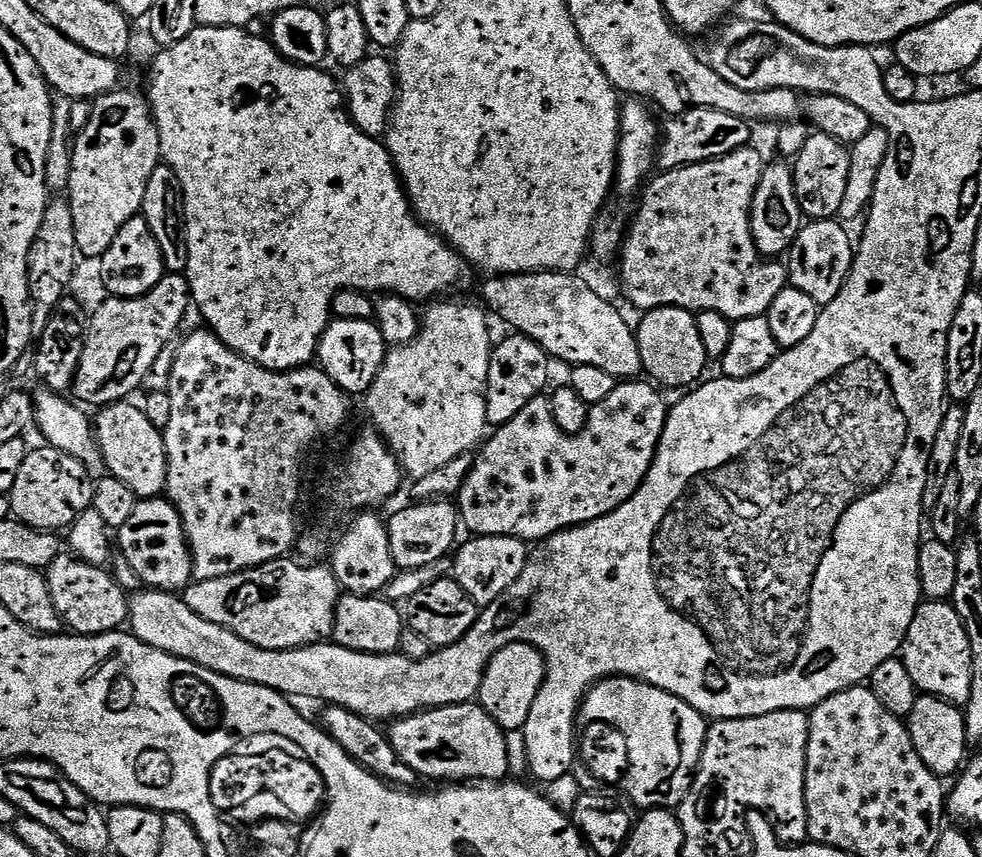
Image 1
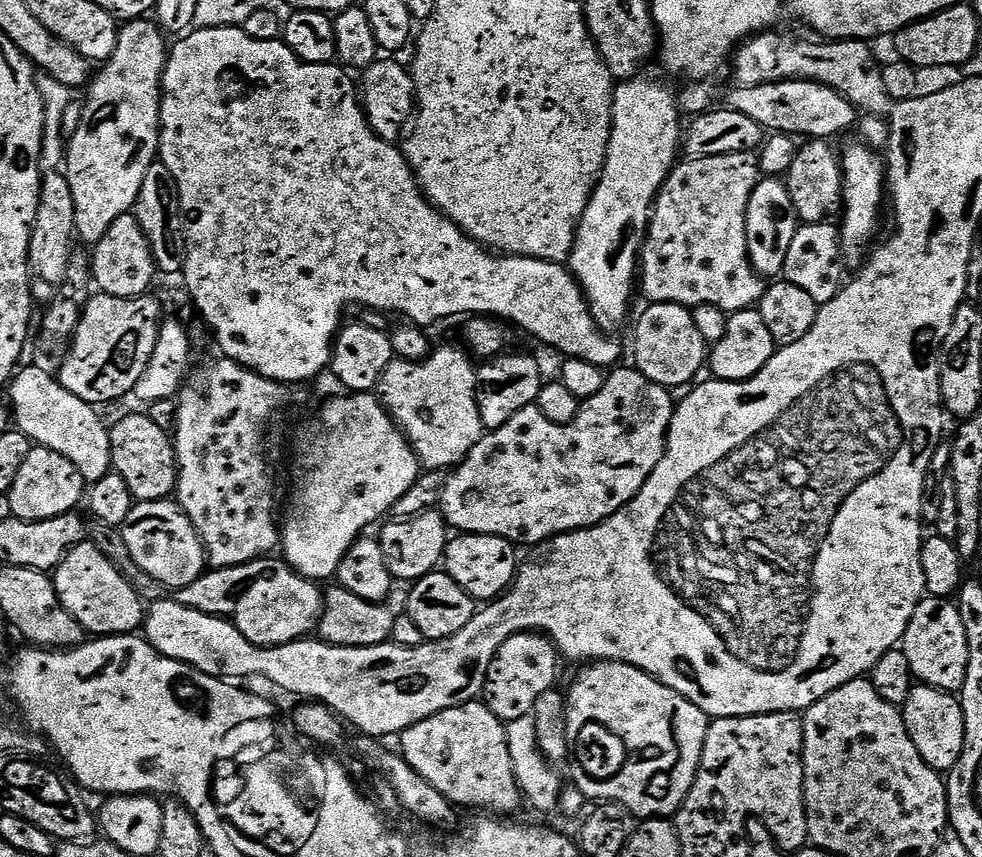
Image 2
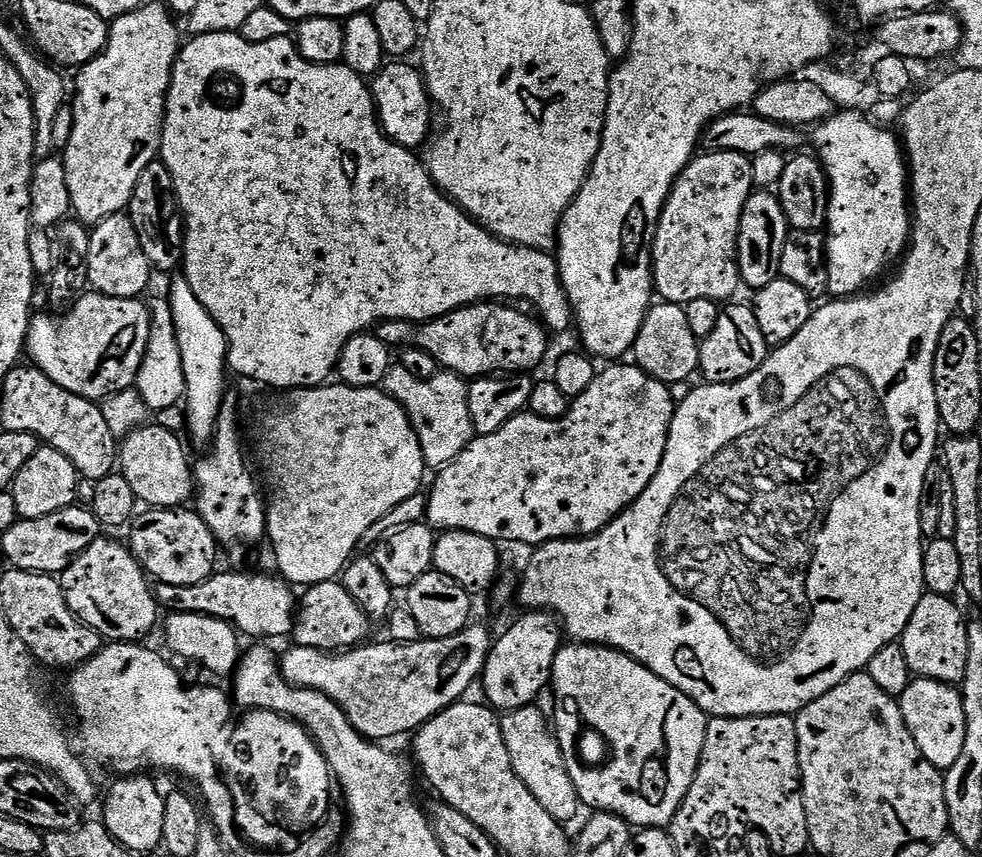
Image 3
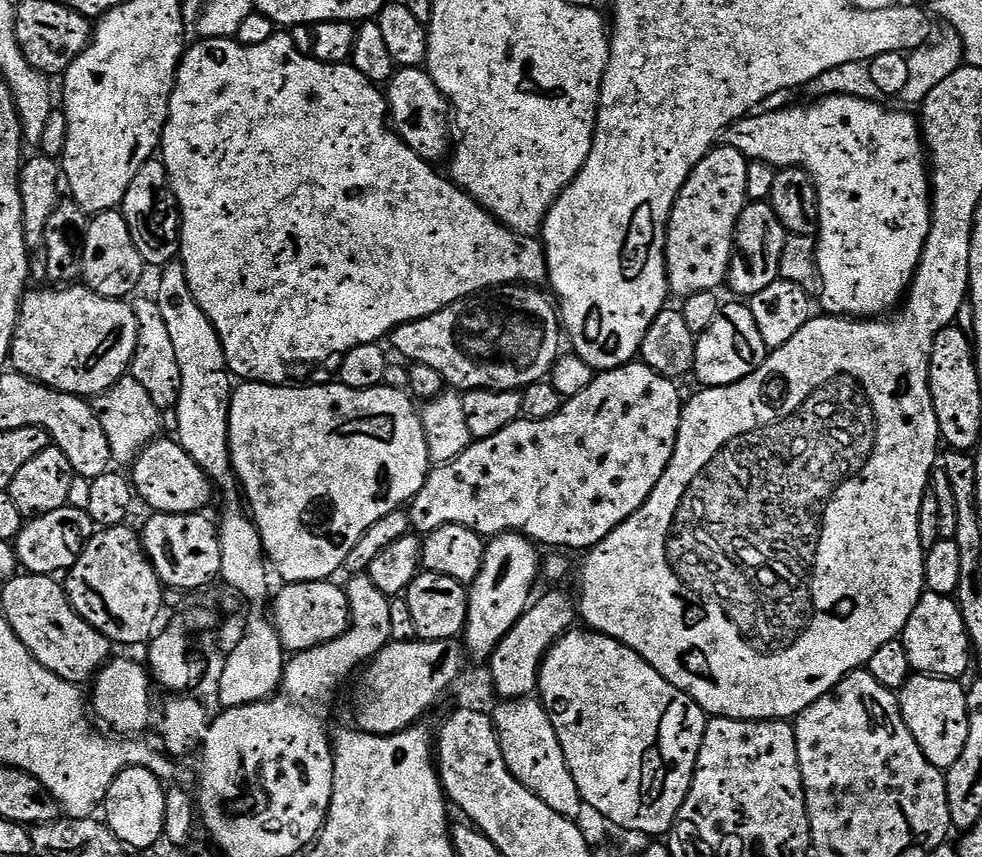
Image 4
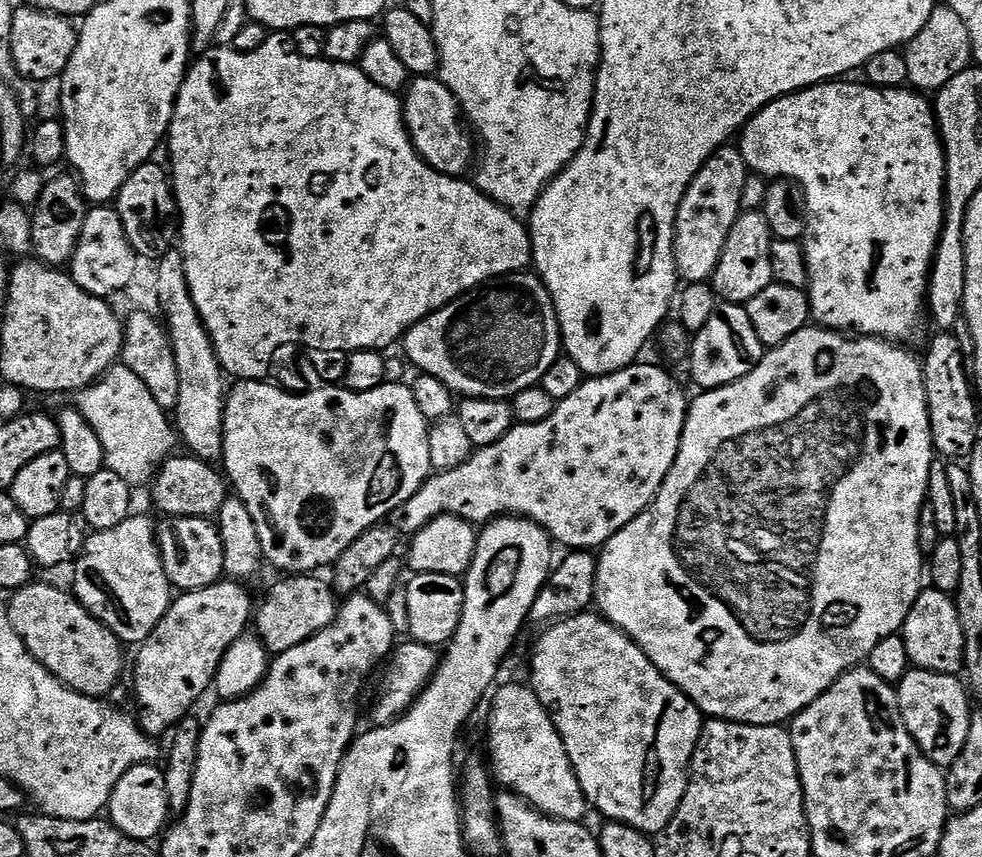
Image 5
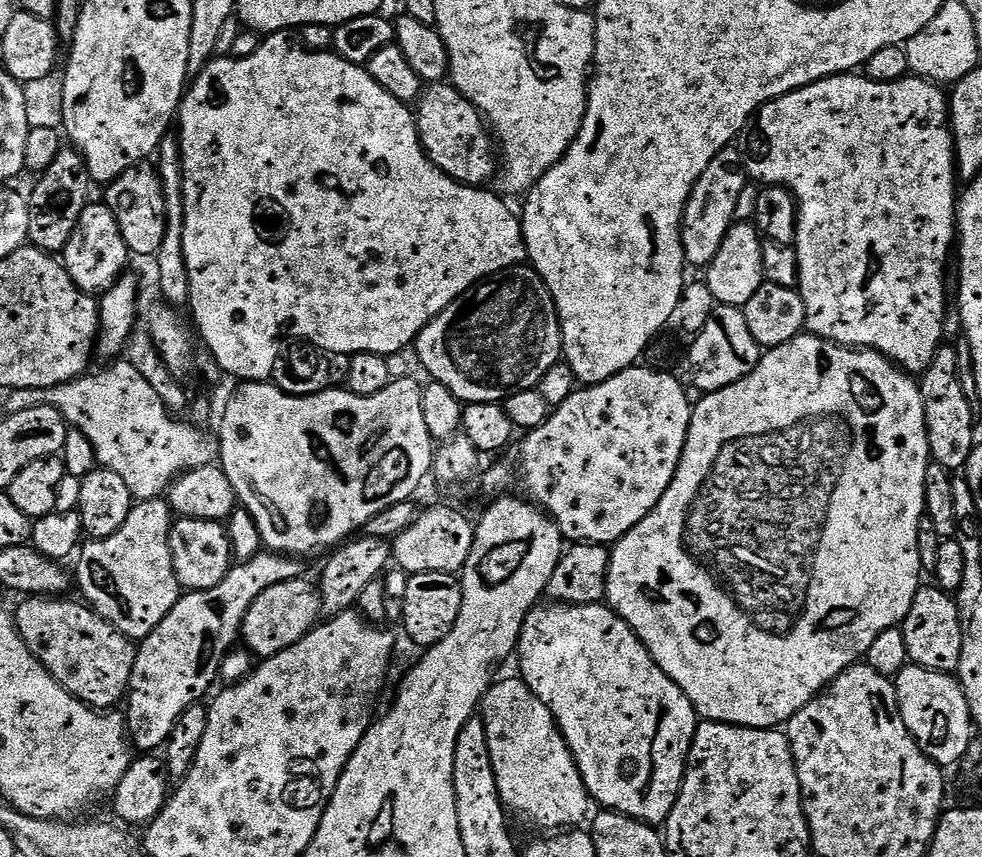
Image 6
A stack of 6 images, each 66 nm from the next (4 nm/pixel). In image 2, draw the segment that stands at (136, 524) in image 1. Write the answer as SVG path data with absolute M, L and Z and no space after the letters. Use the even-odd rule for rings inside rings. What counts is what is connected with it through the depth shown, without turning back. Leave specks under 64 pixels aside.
M175 499L142 500L133 503L126 522L121 524L122 542L126 542L126 550L130 550L130 558L150 578L158 578L165 589L175 590L190 586L206 571L204 544L200 540L198 530L190 522L190 518L180 508Z

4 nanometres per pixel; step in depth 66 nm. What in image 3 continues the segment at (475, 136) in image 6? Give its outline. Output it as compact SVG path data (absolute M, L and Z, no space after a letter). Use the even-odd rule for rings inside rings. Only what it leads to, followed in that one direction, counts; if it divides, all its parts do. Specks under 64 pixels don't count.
M388 62L371 77L370 87L372 98L376 101L376 115L380 118L380 127L384 133L404 148L423 149L433 135L432 112L434 113L434 101L428 95L428 84L424 80L423 71L419 67L411 68L408 62Z

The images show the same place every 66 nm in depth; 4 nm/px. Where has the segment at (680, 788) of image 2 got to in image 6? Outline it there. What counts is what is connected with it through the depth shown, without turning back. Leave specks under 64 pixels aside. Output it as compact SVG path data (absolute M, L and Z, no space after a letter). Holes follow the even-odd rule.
M544 602L531 608L524 620L520 631L518 657L520 656L519 679L523 680L526 687L548 707L550 714L556 719L556 724L568 743L574 762L582 774L582 782L586 786L589 797L600 803L601 809L609 812L620 812L632 820L640 820L644 824L660 826L667 821L670 810L680 793L680 783L684 781L684 769L688 766L688 751L696 733L698 717L696 707L686 698L681 690L669 676L656 665L654 658L646 650L646 646L634 634L632 627L620 617L607 603L598 604L565 604L563 602Z

